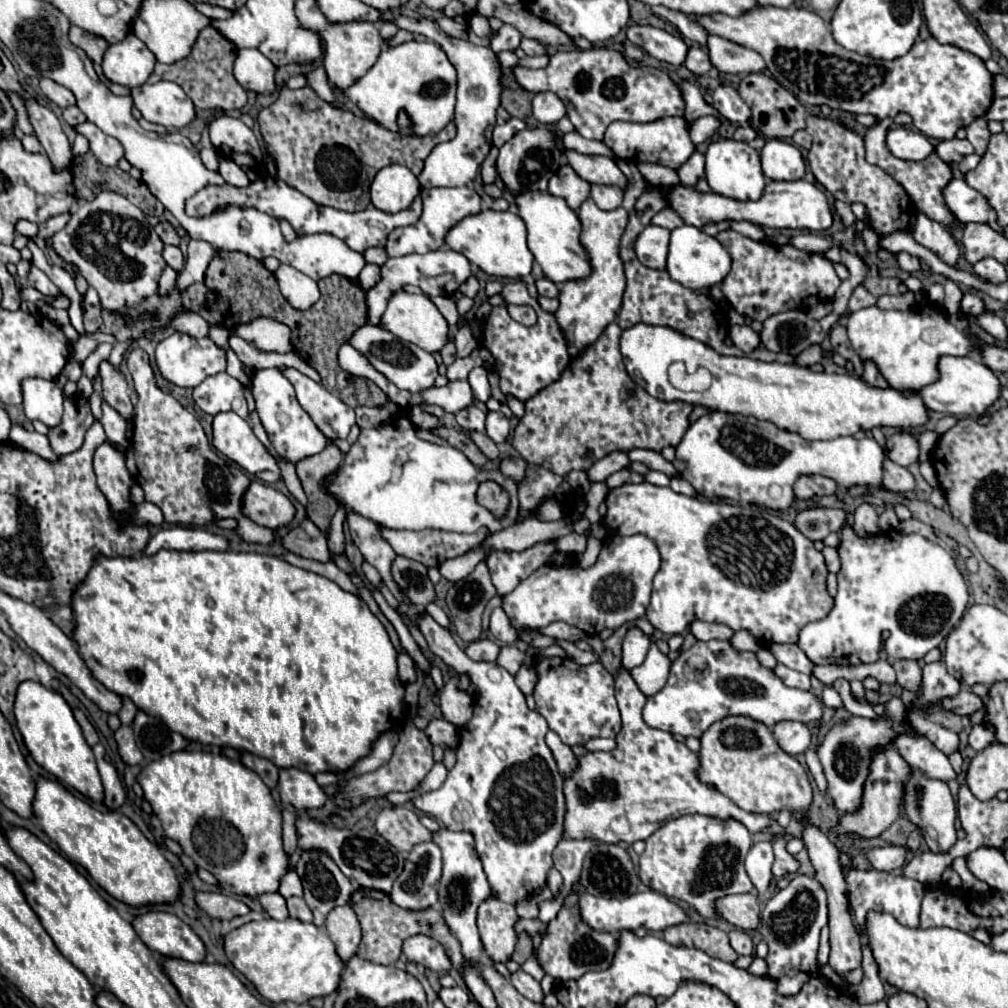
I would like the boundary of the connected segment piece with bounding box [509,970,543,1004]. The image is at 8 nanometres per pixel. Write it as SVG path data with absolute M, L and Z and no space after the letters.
M517 970L517 972L511 974L509 980L511 980L511 984L517 988L517 992L523 994L527 1000L533 1000L533 1002L537 1002L537 1004L543 1000L543 990L541 990L539 982L537 982L533 976L529 976L527 972Z

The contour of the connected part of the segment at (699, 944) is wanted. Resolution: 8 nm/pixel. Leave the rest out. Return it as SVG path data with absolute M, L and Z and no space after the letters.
M687 922L687 924L669 926L669 928L665 928L665 940L673 946L695 946L695 948L707 952L709 956L725 960L725 962L737 960L737 952L731 948L727 934L719 928L703 924L703 922L699 922L699 924Z

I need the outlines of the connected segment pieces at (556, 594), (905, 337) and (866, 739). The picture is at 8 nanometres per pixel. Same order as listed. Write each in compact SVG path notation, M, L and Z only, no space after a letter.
M613 534L603 542L603 550L591 568L579 566L541 566L511 594L503 596L503 610L519 630L519 638L531 642L533 632L551 622L567 622L595 636L605 628L619 626L645 616L651 598L651 582L659 570L659 550L653 540L643 534Z
M877 306L857 310L849 316L847 332L853 350L863 362L873 362L887 384L899 392L913 392L919 386L935 382L939 376L937 362L941 356L967 356L979 346L975 336L959 332L935 306L919 306L915 310L879 310Z
M851 716L841 724L833 724L825 734L823 742L817 746L817 756L823 766L823 774L827 778L827 794L833 798L833 806L839 816L857 812L861 808L863 786L869 776L869 766L873 754L879 748L889 746L899 734L917 734L907 722L893 722L889 716L877 716L875 720Z

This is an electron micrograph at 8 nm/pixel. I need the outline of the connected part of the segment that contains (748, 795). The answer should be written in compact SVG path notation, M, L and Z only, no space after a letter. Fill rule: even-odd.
M729 716L721 722L715 722L703 736L701 736L701 780L707 784L713 784L719 792L729 796L739 808L753 812L753 814L773 814L783 808L791 812L791 816L797 822L807 822L807 810L811 806L811 784L805 768L799 764L799 760L779 748L775 742L771 730L767 726L747 720L743 716ZM727 728L737 730L751 730L759 746L757 748L727 748L721 742L721 734Z

